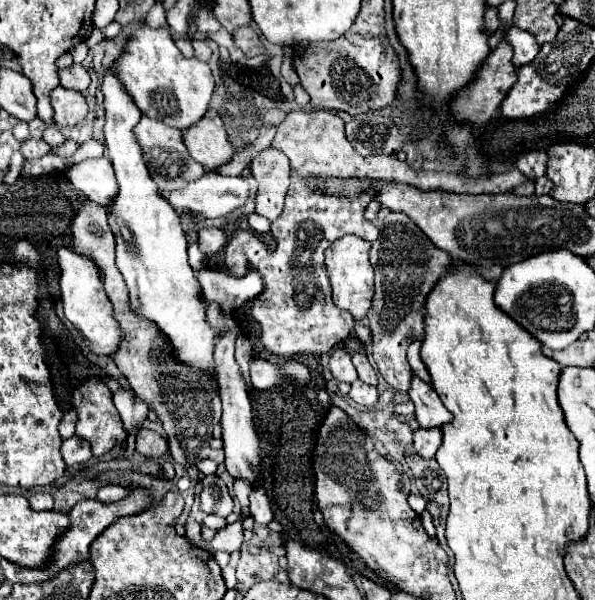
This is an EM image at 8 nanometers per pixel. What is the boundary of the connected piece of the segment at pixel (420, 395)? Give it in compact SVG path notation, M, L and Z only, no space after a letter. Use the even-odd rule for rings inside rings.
M413 375L409 397L415 403L415 417L419 421L419 427L441 427L453 419L451 411L435 393L433 385L419 379L417 375Z

